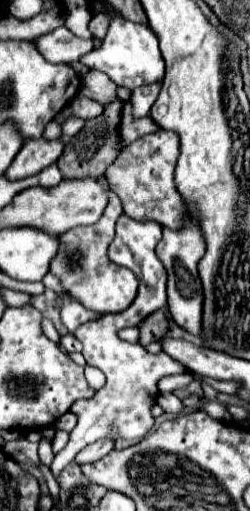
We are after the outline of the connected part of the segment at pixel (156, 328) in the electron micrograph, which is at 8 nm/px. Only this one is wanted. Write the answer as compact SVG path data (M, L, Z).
M168 307L158 309L156 313L152 313L150 317L146 317L140 325L140 333L142 333L142 345L150 345L156 339L162 339L168 333Z

